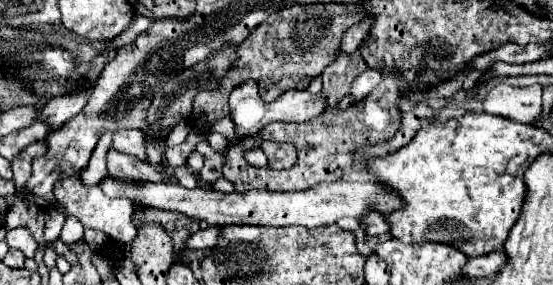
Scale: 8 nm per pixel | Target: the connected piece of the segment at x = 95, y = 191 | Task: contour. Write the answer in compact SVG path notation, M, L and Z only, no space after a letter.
M63 176L61 180L57 180L57 188L53 190L53 194L55 194L55 202L65 206L67 212L75 216L85 228L101 230L119 244L129 244L137 235L137 228L132 220L134 206L128 198L108 198L101 192L101 188L83 186L79 176Z

